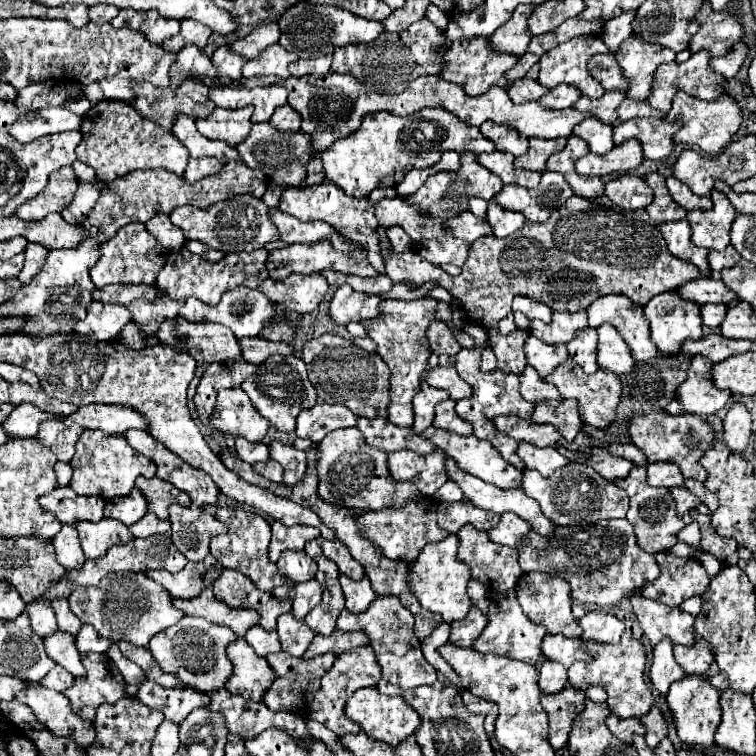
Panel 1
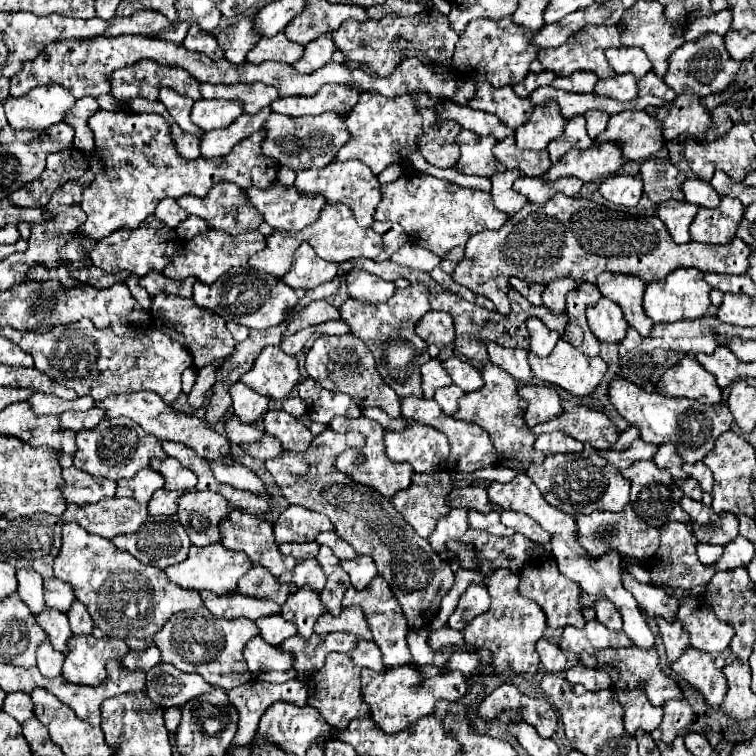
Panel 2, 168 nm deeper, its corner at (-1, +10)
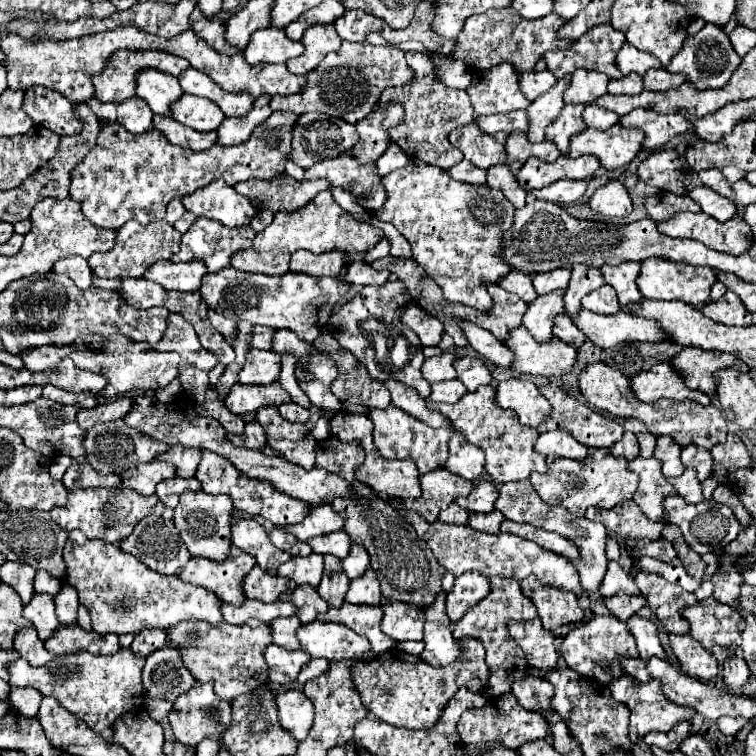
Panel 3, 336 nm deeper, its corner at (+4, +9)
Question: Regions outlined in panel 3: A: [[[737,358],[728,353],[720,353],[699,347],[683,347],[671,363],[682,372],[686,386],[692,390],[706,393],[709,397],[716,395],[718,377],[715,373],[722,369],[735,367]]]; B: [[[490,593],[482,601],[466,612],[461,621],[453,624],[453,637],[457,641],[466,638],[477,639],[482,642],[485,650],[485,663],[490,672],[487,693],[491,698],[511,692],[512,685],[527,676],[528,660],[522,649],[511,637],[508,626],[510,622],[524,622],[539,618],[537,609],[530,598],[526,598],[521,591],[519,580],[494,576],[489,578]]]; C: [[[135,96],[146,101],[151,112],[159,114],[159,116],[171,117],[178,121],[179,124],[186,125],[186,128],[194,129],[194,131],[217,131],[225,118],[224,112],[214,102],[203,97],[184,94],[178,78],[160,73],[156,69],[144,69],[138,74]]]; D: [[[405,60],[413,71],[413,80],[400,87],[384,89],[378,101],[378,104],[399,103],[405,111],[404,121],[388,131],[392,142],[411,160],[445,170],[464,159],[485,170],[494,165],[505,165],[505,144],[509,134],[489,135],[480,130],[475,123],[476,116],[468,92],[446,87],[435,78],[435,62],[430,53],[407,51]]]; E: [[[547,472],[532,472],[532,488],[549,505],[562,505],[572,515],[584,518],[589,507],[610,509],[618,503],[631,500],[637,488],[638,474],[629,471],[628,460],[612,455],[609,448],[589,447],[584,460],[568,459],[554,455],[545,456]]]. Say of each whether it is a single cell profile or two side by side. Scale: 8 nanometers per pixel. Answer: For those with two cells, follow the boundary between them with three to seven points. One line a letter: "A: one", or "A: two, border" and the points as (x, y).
A: one
B: one
C: two, border (184, 94), (170, 106), (171, 116)
D: two, border (474, 122), (472, 121), (454, 129), (448, 135), (448, 140), (464, 158)
E: one

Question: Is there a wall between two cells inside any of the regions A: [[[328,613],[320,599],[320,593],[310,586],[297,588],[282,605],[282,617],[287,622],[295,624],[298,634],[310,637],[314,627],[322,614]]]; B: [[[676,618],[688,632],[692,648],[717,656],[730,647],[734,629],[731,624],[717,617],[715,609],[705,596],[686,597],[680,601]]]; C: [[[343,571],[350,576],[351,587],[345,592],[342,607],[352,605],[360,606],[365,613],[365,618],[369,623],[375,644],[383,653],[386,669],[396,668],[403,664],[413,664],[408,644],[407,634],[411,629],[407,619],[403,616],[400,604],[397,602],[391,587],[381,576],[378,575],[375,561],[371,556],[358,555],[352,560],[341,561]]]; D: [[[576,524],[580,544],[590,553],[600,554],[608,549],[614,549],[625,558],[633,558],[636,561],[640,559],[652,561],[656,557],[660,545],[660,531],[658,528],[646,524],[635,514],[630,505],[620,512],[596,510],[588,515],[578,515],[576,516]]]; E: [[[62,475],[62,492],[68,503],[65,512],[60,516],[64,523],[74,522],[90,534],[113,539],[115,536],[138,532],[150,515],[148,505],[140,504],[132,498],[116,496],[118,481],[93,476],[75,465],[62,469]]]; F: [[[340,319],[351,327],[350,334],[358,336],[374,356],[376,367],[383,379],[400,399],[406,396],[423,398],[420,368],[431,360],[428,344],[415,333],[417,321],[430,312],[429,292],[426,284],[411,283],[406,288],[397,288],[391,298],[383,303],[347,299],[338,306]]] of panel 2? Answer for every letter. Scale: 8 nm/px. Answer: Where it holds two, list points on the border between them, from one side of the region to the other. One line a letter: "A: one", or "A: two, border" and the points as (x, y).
A: one
B: one
C: two, border (378, 575), (363, 588), (356, 588), (351, 585)
D: one
E: two, border (115, 495), (102, 497), (95, 503), (68, 503)
F: one

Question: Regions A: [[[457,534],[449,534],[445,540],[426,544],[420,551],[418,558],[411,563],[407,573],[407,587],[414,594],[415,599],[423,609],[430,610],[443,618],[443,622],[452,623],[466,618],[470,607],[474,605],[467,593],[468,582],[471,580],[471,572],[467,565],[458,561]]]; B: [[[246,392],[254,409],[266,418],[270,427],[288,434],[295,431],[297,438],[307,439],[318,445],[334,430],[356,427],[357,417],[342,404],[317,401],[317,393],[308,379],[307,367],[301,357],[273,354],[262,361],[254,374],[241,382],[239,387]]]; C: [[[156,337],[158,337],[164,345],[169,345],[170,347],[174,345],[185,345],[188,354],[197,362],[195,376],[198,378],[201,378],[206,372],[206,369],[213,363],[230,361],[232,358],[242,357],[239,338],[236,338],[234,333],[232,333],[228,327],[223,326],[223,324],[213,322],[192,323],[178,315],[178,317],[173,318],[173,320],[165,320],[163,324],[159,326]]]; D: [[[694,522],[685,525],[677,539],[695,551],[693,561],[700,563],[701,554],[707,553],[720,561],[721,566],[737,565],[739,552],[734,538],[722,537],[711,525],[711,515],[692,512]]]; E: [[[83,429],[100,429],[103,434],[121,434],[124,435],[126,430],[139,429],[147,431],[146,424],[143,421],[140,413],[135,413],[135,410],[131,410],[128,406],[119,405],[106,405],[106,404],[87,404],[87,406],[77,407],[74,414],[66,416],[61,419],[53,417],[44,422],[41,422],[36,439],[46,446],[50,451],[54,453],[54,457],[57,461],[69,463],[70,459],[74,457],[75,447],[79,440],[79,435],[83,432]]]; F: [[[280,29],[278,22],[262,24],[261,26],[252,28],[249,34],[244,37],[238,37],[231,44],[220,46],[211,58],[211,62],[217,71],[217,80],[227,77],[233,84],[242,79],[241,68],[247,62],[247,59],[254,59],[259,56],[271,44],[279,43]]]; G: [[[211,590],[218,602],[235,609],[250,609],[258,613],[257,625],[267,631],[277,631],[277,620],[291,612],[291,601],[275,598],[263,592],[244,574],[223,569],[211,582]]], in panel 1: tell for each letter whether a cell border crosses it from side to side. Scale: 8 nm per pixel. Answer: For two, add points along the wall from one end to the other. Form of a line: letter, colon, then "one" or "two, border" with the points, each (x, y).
A: one
B: two, border (317, 401), (311, 407), (302, 409), (297, 414), (295, 418), (295, 431)
C: one
D: two, border (693, 522), (698, 526), (700, 545), (705, 552)
E: two, border (62, 418), (66, 425), (78, 424), (82, 429)
F: two, border (227, 44), (227, 47), (233, 53), (237, 53), (246, 59)
G: one

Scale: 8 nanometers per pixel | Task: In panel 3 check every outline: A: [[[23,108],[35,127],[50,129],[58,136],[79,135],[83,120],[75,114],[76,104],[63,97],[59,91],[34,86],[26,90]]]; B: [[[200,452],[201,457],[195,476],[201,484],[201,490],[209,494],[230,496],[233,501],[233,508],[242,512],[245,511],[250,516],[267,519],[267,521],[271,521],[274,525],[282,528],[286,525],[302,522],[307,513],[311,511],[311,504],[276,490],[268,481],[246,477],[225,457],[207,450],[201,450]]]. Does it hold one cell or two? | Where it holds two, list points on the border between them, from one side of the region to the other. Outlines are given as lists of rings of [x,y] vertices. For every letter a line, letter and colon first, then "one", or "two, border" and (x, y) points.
A: one
B: one

